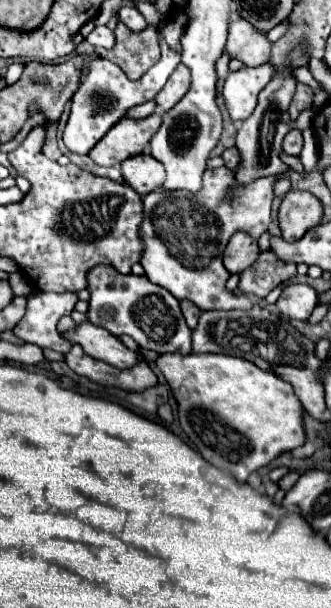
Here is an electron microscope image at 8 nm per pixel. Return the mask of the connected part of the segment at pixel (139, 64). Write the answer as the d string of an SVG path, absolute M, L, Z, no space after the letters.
M118 22L116 29L114 30L115 44L112 50L108 50L102 47L96 47L93 56L89 59L95 58L96 54L99 57L103 57L117 64L125 73L132 79L136 81L148 67L152 67L158 57L160 57L160 47L158 47L158 37L156 37L156 27L148 25L150 31L142 31L142 33L132 33L122 22Z

